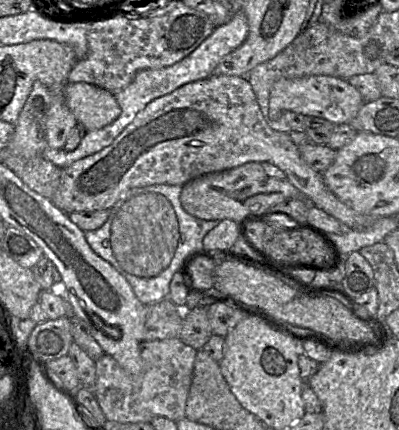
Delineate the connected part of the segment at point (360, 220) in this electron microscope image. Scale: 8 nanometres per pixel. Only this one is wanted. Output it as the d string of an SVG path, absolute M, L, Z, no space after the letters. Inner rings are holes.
M211 75L184 84L171 93L149 102L111 145L62 168L60 183L51 201L66 213L111 209L133 188L157 184L184 185L207 173L221 172L248 162L269 162L280 168L286 179L311 205L333 216L345 229L364 229L375 219L354 211L339 200L326 186L322 173L304 161L299 147L291 140L289 134L276 131L268 125L246 77L227 75Z

